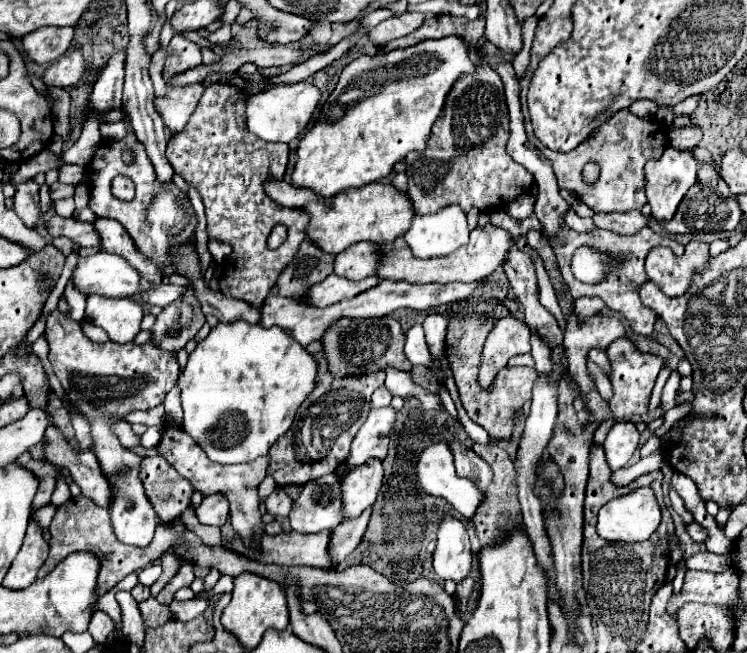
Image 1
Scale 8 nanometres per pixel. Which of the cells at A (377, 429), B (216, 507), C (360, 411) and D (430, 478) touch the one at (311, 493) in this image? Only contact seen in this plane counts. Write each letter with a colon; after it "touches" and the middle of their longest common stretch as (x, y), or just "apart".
A: touches (336, 477)
B: apart
C: touches (317, 479)
D: apart

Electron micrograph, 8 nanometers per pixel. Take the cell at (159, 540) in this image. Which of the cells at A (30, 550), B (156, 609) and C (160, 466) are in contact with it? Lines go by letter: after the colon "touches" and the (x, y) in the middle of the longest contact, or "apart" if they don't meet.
A: touches (44, 561)
B: apart
C: touches (171, 520)

